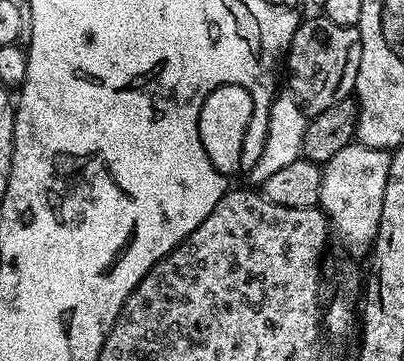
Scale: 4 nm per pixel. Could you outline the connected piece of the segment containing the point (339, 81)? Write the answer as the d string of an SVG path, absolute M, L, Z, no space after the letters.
M324 17L302 18L287 52L287 87L292 91L299 106L305 110L306 116L315 117L325 109L331 109L331 105L354 94L360 56L361 32L357 27L335 25L335 21Z

